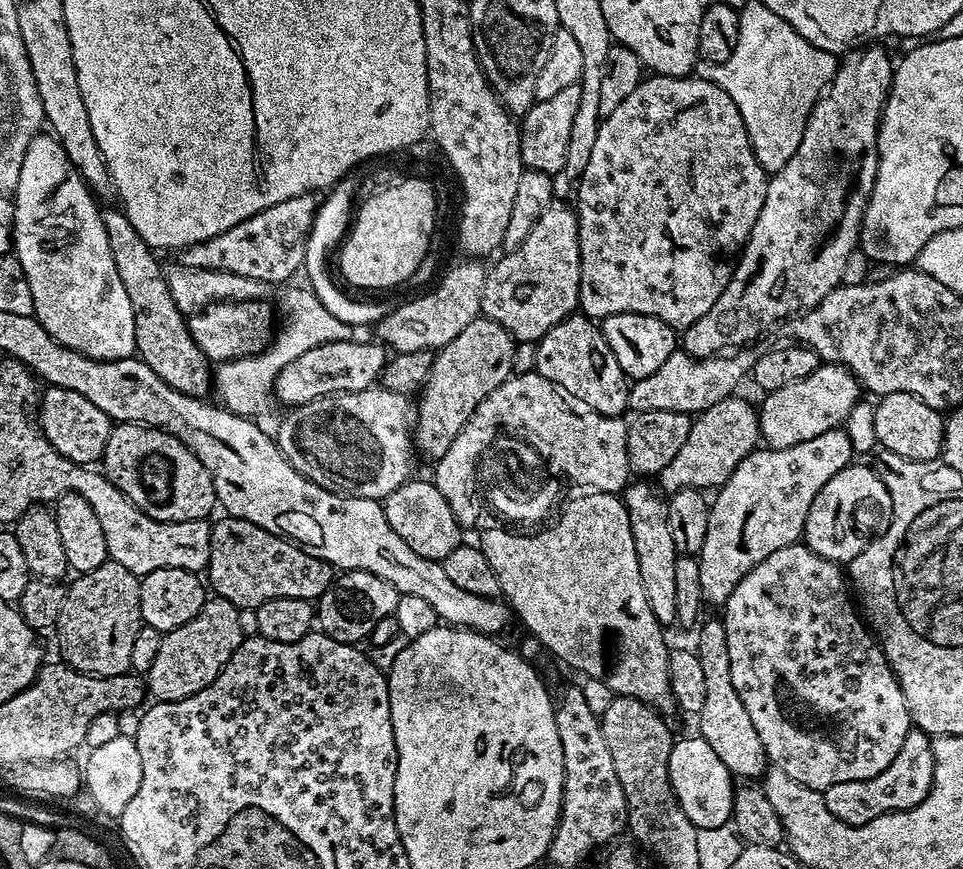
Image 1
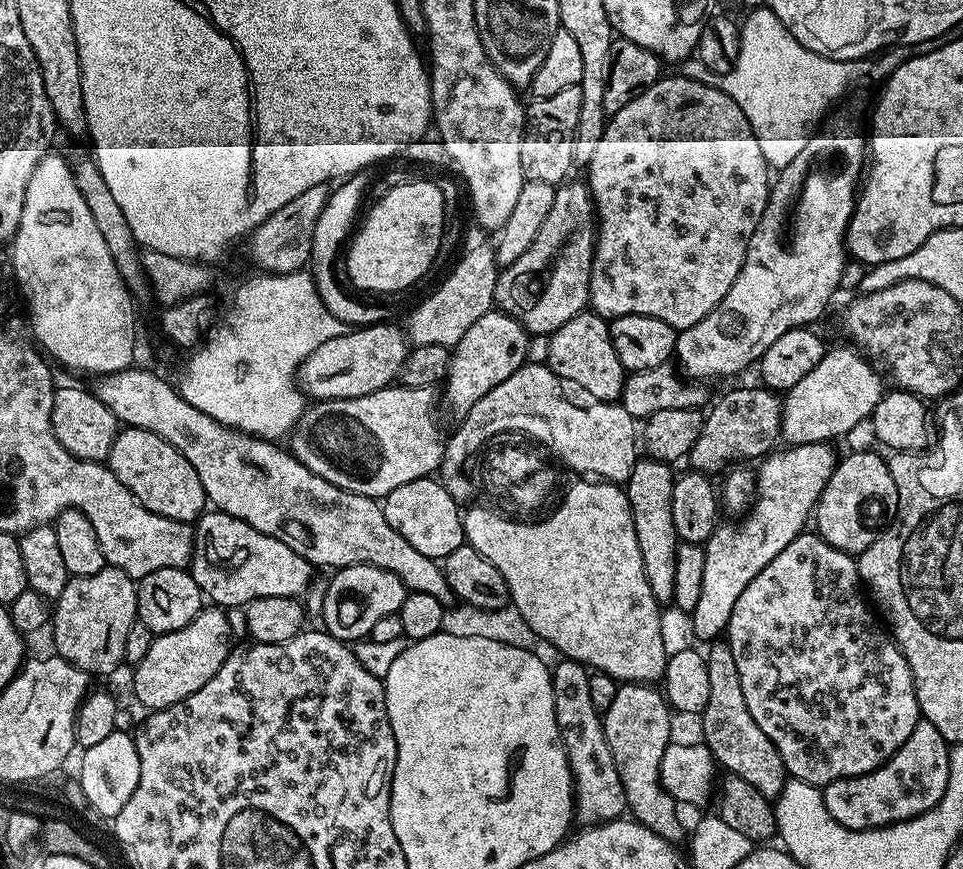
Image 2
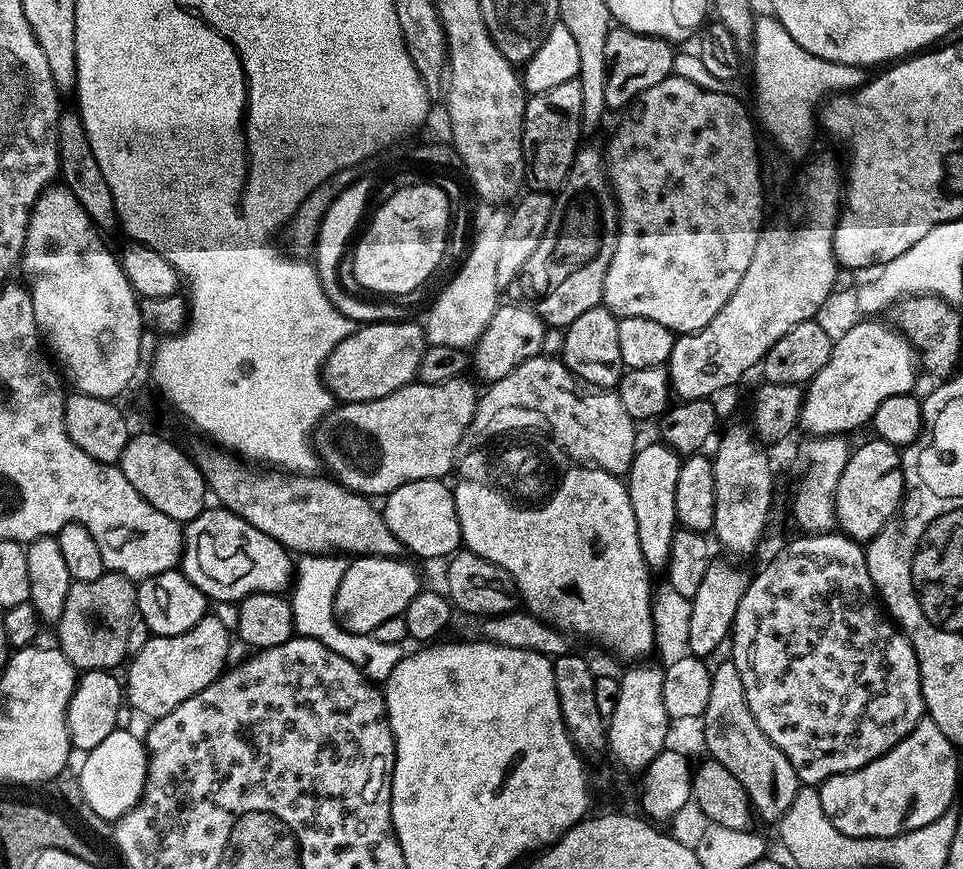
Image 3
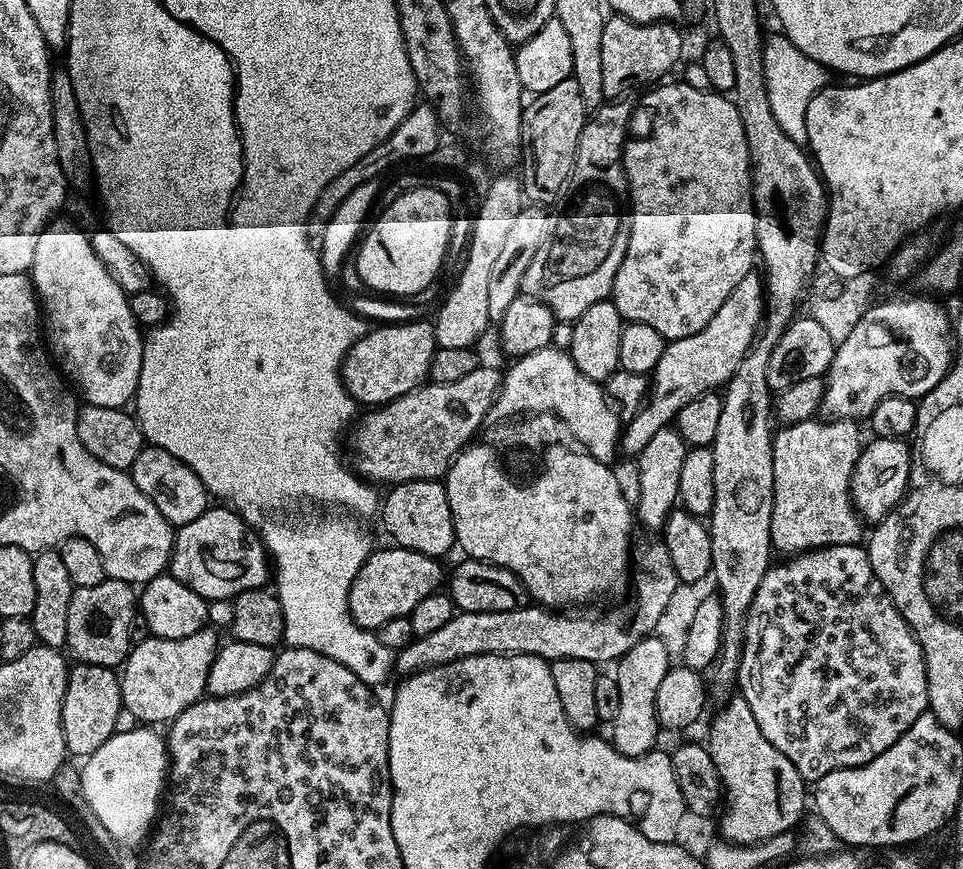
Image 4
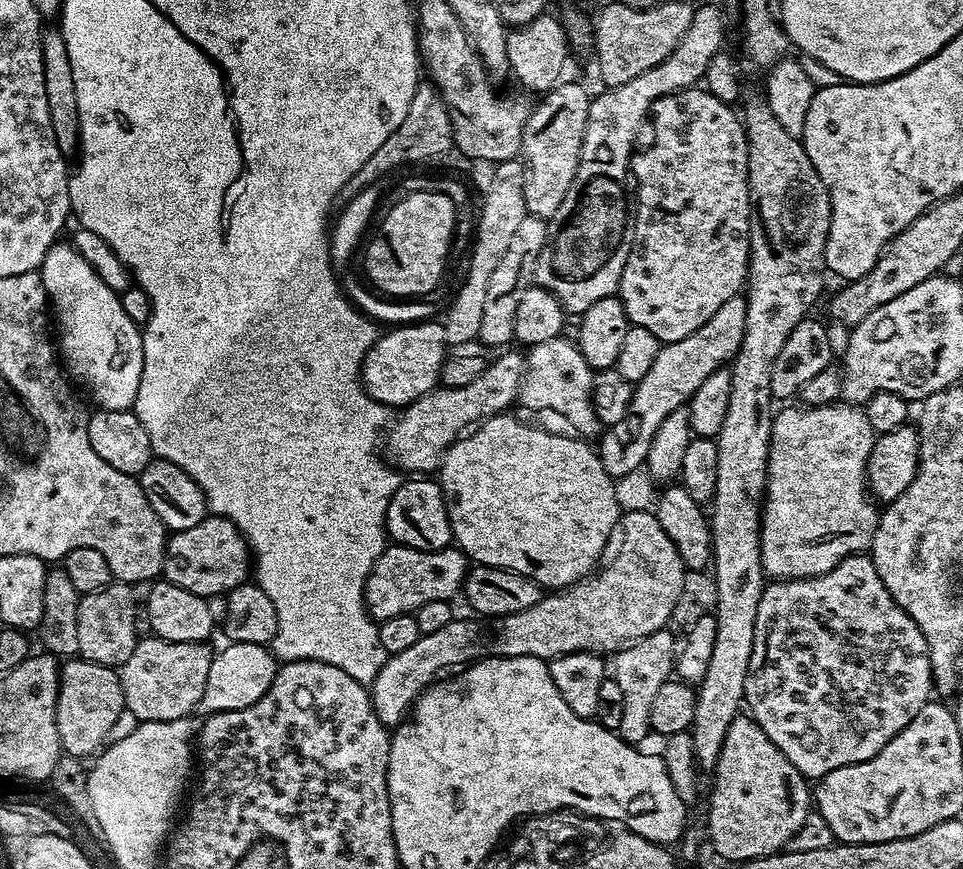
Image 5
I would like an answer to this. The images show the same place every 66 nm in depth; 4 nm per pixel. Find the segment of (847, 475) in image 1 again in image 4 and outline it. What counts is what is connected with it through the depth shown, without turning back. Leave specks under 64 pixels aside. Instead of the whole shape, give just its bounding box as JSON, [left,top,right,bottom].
[848,436,912,526]

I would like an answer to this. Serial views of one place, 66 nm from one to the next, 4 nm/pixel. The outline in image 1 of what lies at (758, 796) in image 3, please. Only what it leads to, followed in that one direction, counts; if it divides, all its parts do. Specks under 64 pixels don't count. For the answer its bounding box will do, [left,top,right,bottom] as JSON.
[698,618,770,777]

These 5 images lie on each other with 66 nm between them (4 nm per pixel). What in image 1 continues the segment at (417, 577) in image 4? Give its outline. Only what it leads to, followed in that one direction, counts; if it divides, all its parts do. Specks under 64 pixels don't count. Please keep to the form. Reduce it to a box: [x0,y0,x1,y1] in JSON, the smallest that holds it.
[314,571,400,645]

